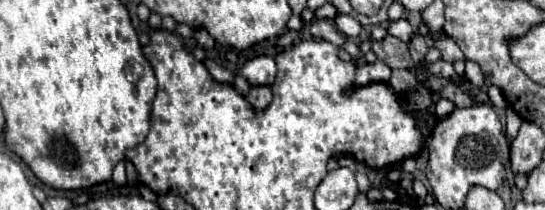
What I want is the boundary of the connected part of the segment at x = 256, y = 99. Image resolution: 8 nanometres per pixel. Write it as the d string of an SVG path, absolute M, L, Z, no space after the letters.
M250 87L250 93L246 99L256 111L264 111L272 103L272 89L270 87Z

